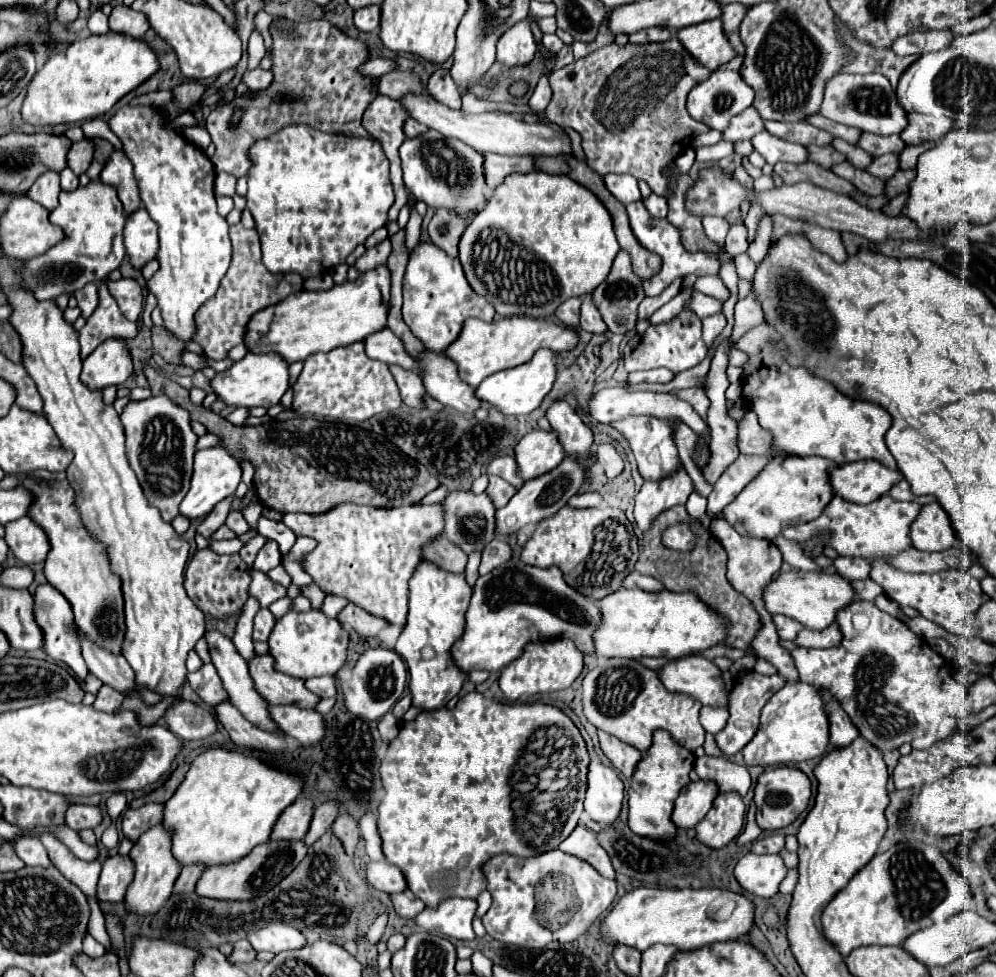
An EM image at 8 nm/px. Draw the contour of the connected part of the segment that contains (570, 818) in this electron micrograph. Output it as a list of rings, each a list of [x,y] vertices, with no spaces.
[[[467,693],[457,701],[453,709],[441,707],[435,711],[423,711],[409,723],[401,723],[399,735],[389,743],[387,755],[381,761],[379,773],[385,789],[385,797],[379,803],[379,837],[381,847],[387,863],[399,867],[403,871],[403,877],[407,879],[407,889],[411,889],[427,907],[435,907],[447,897],[473,897],[477,899],[481,891],[485,891],[487,880],[483,875],[483,865],[493,857],[501,853],[517,855],[517,857],[535,857],[549,849],[553,849],[557,843],[567,839],[567,835],[577,827],[579,815],[583,813],[583,799],[587,789],[587,765],[589,765],[589,753],[585,747],[585,741],[579,733],[579,729],[573,725],[573,721],[559,711],[553,705],[505,705],[495,703],[493,699],[483,697],[481,693]]]

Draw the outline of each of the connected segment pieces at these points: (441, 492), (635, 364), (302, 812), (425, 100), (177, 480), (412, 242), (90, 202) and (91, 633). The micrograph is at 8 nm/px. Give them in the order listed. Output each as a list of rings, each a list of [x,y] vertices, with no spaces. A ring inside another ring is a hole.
[[[439,485],[435,491],[431,491],[425,499],[421,499],[419,503],[423,503],[423,505],[431,505],[431,503],[441,503],[445,497],[447,497],[447,493],[449,493],[449,489],[443,485]]]
[[[681,311],[677,317],[673,317],[667,323],[651,325],[643,335],[635,335],[627,341],[623,359],[627,371],[639,371],[639,369],[657,369],[665,367],[673,373],[691,369],[699,365],[707,357],[707,347],[701,337],[701,319],[693,311]]]
[[[299,797],[293,805],[289,805],[279,821],[273,827],[271,839],[291,839],[291,841],[299,841],[305,837],[309,823],[313,817],[313,801],[309,797]]]
[[[407,93],[399,99],[403,109],[411,119],[417,123],[427,125],[429,129],[439,131],[441,135],[459,139],[477,151],[491,151],[501,155],[561,155],[571,153],[571,141],[563,133],[557,133],[545,125],[527,125],[521,119],[515,119],[505,113],[479,113],[479,115],[465,115],[461,111],[449,109],[447,105],[435,101],[429,95],[415,95]]]
[[[159,395],[159,397],[149,397],[145,401],[129,401],[123,413],[119,415],[119,419],[123,423],[125,439],[127,439],[125,441],[127,459],[139,479],[139,485],[149,505],[159,509],[163,521],[171,523],[171,519],[179,515],[179,503],[189,491],[189,479],[191,479],[191,467],[193,467],[193,455],[195,455],[197,435],[193,435],[191,431],[189,411],[179,407],[177,403],[171,403],[167,395]],[[169,435],[171,439],[175,437],[183,447],[179,451],[179,457],[181,457],[179,463],[173,451],[165,451],[165,445],[159,447],[159,443],[163,443],[163,439]]]
[[[407,191],[409,195],[409,209],[411,209],[411,217],[409,217],[409,223],[405,227],[405,233],[407,233],[407,249],[411,251],[417,243],[419,243],[419,233],[421,233],[421,215],[415,211],[415,199],[411,199],[411,191]]]
[[[49,171],[33,183],[27,195],[35,203],[49,209],[51,211],[49,221],[61,227],[65,233],[65,239],[61,239],[55,247],[51,247],[49,251],[45,251],[35,259],[23,261],[19,269],[21,287],[25,291],[31,291],[37,301],[39,299],[55,301],[63,293],[73,295],[87,283],[99,283],[107,279],[109,273],[121,265],[125,257],[125,245],[123,245],[125,215],[115,187],[109,187],[101,181],[91,181],[89,185],[77,187],[75,191],[61,191],[59,173]]]
[[[43,469],[23,475],[19,487],[33,495],[27,517],[45,531],[51,545],[45,559],[47,581],[71,603],[79,629],[91,641],[119,655],[125,633],[121,583],[119,577],[111,571],[107,555],[103,555],[103,543],[95,543],[95,537],[87,531],[87,527],[83,527],[83,521],[79,519],[79,511],[75,507],[75,489],[71,483],[67,483],[65,473],[51,473]]]

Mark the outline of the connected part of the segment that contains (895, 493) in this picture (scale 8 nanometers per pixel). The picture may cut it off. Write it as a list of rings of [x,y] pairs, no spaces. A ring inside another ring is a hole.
[[[905,479],[899,481],[899,483],[889,491],[889,495],[891,495],[895,501],[913,501],[913,503],[919,503],[919,505],[927,505],[927,503],[933,503],[933,501],[935,501],[935,497],[929,497],[929,495],[925,495],[925,497],[913,495],[911,489],[909,489],[909,483],[907,483]]]

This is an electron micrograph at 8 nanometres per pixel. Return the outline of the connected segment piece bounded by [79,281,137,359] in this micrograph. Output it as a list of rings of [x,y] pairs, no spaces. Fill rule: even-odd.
[[[105,281],[99,285],[99,307],[87,319],[87,325],[79,331],[81,359],[85,359],[99,343],[109,337],[131,339],[137,335],[137,325],[127,321],[119,311],[115,299],[109,295]]]

